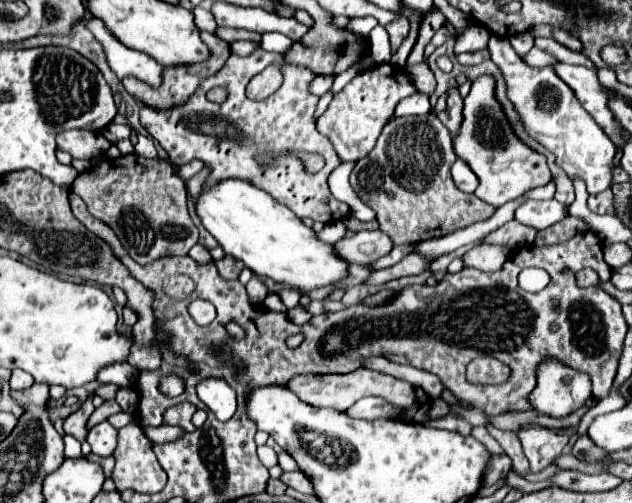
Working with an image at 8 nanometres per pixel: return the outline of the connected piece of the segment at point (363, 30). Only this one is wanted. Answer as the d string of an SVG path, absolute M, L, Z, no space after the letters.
M360 17L360 19L350 19L348 23L348 31L356 33L356 35L362 35L362 37L368 37L368 33L378 25L378 21L374 17Z

